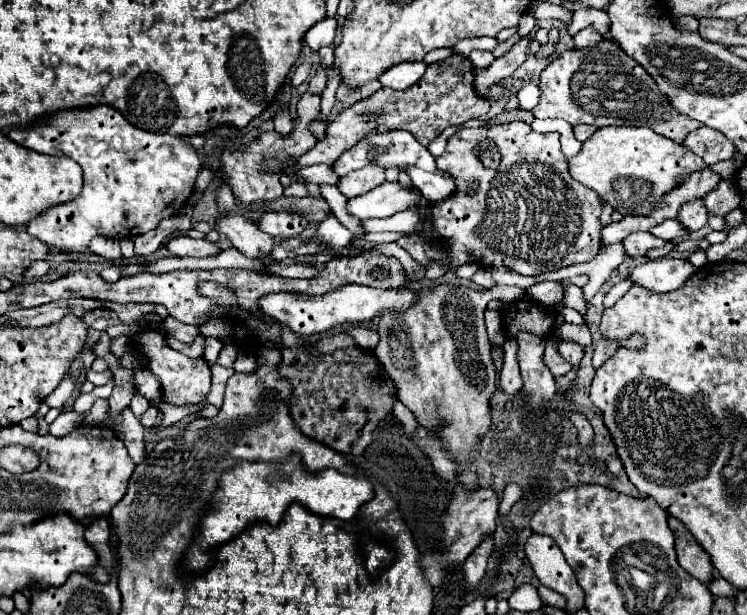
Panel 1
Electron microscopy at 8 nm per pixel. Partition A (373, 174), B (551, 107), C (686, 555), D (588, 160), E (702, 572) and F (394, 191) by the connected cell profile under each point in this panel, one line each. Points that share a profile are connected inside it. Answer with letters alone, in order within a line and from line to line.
A
B
C E
D
F

